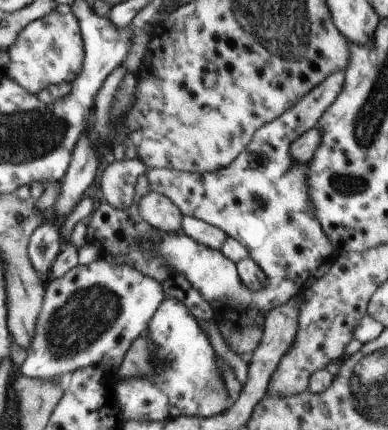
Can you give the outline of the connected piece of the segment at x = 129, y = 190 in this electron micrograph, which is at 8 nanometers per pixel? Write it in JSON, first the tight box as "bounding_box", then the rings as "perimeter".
{"bounding_box":[100,158,146,209],"perimeter":[[[138,158],[114,161],[100,178],[100,190],[106,203],[116,209],[124,209],[136,200],[136,188],[146,168]]]}

